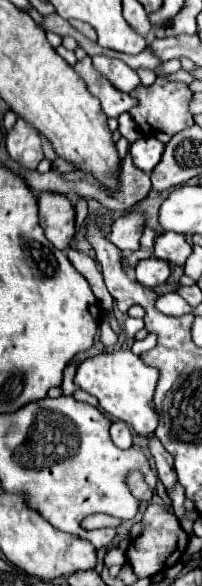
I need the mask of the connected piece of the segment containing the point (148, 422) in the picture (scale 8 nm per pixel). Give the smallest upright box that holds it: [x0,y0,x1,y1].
[75,349,159,437]

